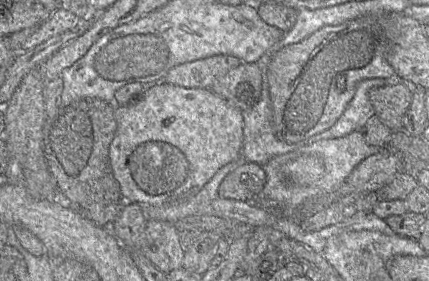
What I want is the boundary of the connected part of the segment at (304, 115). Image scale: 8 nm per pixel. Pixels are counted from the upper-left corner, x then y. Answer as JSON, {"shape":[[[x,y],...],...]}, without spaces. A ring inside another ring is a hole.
{"shape":[[[362,16],[339,25],[325,26],[271,57],[267,81],[277,138],[293,144],[331,128],[354,97],[361,81],[396,76],[387,60],[388,39],[375,17]]]}

